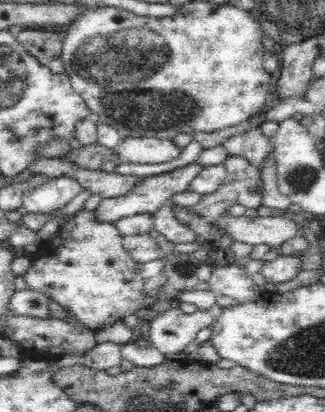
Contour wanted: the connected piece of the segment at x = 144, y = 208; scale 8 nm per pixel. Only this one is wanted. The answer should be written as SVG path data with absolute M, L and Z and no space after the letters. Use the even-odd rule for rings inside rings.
M194 161L188 166L176 169L175 171L161 174L158 176L149 176L143 181L135 185L135 187L129 193L124 196L116 198L102 199L100 205L96 207L98 212L98 221L110 221L115 223L124 217L131 217L132 215L139 215L142 213L148 213L150 215L156 213L158 209L161 209L166 201L169 202L171 197L174 197L177 193L182 193L185 190L189 190L190 181L204 169L202 164L196 164Z

